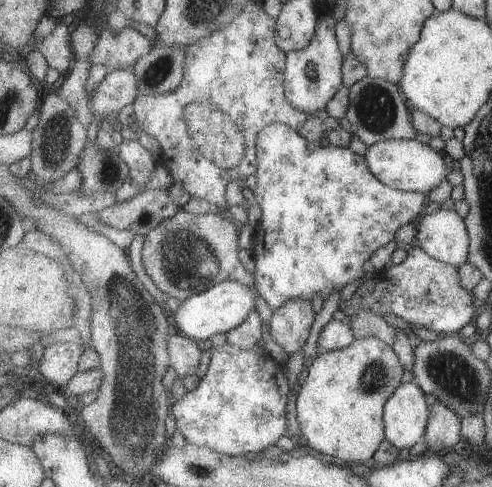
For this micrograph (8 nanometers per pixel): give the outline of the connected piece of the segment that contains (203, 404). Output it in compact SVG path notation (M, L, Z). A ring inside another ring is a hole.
M228 342L223 346L211 346L211 358L206 375L200 379L197 388L187 390L184 396L172 406L176 426L187 443L210 448L227 456L238 457L275 446L279 438L289 434L289 376L284 365L277 363L259 344L253 348L237 348Z

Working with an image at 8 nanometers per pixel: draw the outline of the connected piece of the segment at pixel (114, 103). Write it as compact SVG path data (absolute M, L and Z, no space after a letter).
M133 68L110 71L107 78L99 84L97 94L89 100L89 110L106 117L110 113L117 113L121 108L131 104L141 92L137 92L138 76Z

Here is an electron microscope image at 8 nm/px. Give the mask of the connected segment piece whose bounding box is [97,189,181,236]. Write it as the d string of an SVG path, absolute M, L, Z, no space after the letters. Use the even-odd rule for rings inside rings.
M167 189L145 190L132 199L115 202L99 210L99 218L117 230L128 230L146 235L163 220L176 215L181 206L169 196Z

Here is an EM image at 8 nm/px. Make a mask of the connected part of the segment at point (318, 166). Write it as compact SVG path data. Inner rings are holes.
M273 123L261 130L261 134L256 142L258 150L259 166L257 169L257 186L253 191L256 202L262 209L262 216L255 226L254 236L255 243L253 246L254 264L255 264L255 280L257 290L262 298L271 306L273 311L279 310L281 306L285 306L285 302L291 302L293 298L303 298L311 301L314 294L321 294L323 300L329 296L329 292L333 292L335 288L341 290L349 282L359 280L366 273L363 272L363 264L369 261L375 250L379 250L391 240L396 238L397 232L411 222L416 221L415 216L421 215L421 210L427 202L428 193L424 191L408 191L393 189L386 186L372 171L368 168L368 163L364 156L355 154L351 148L335 147L328 143L317 144L308 142L303 135L297 133L289 125L281 123Z

